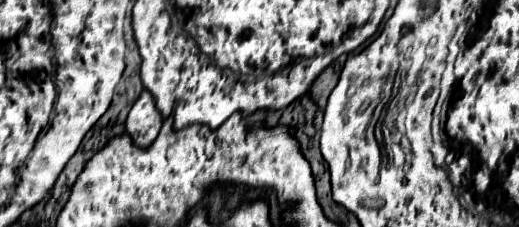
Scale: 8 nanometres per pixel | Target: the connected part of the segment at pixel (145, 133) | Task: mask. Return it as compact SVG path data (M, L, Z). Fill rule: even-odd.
M144 90L126 118L126 132L136 146L148 148L156 140L160 126L162 126L162 116L156 110L150 92Z

